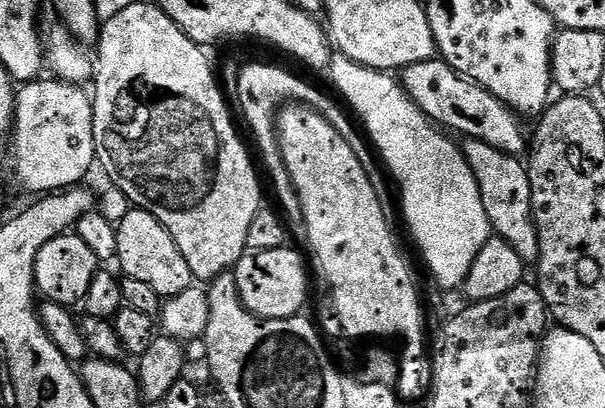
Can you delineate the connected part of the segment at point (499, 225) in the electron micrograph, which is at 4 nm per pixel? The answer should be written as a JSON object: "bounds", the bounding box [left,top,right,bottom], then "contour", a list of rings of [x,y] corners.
{"bounds":[462,140,539,262],"contour":[[[472,140],[462,141],[463,157],[477,178],[481,198],[485,202],[485,214],[489,218],[494,235],[500,240],[507,240],[517,250],[525,262],[539,259],[539,235],[535,229],[535,219],[531,213],[531,187],[526,163],[518,156],[510,156],[489,142]]]}

